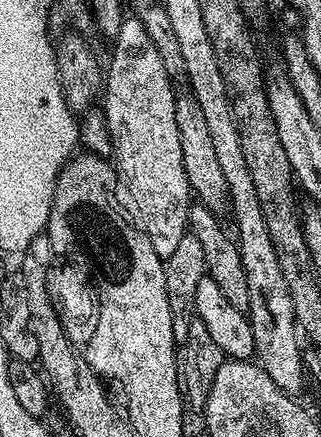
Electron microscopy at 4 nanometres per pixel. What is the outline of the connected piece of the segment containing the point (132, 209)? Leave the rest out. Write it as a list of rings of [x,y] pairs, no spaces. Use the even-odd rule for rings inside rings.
[[[124,19],[121,30],[113,38],[115,53],[111,65],[105,68],[105,91],[101,96],[101,111],[107,119],[109,134],[112,136],[113,167],[117,177],[119,201],[127,209],[128,216],[149,238],[153,250],[167,261],[169,254],[181,238],[188,235],[189,217],[193,193],[189,178],[185,178],[185,162],[181,162],[181,134],[177,134],[177,110],[175,109],[176,89],[171,89],[173,78],[153,46],[153,38],[140,20]]]

